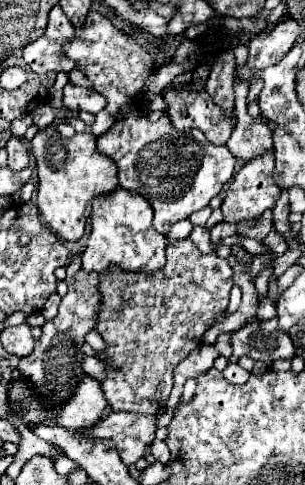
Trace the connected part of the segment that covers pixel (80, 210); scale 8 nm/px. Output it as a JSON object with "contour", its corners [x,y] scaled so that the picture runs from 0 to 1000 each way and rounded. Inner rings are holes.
{"contour":[[[174,258],[108,282],[102,311],[121,328],[128,353],[121,427],[148,460],[200,493],[259,497],[298,447],[298,414],[311,406],[344,406],[390,386],[377,332],[318,311],[318,287],[298,274],[279,270],[252,274],[252,282],[213,287]]]}

